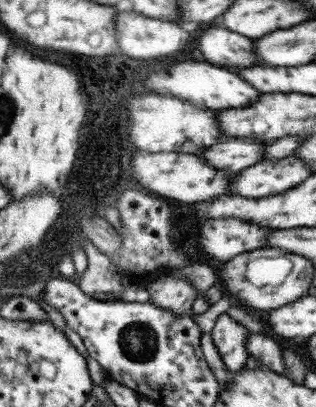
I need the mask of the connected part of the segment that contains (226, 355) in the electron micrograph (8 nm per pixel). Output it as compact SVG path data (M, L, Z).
M229 311L223 312L211 331L213 342L231 372L241 372L249 359L249 329L231 319Z

